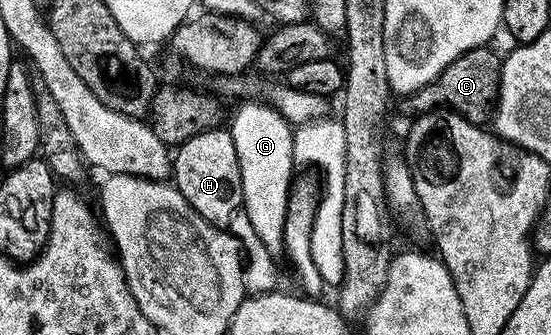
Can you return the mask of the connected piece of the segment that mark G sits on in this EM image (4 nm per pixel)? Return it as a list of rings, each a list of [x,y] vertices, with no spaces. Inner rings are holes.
[[[247,99],[242,102],[243,105],[235,113],[235,118],[232,119],[231,125],[229,121],[229,132],[233,139],[233,147],[237,147],[237,163],[241,167],[241,191],[243,192],[243,208],[242,212],[249,215],[249,223],[253,223],[253,231],[257,231],[257,239],[261,239],[261,243],[265,243],[267,250],[272,255],[279,255],[283,253],[283,232],[285,231],[285,215],[287,214],[287,196],[291,193],[293,184],[293,176],[291,172],[297,169],[297,162],[295,159],[295,138],[296,134],[293,132],[293,125],[283,118],[278,110],[271,107],[271,105],[264,103],[259,99]]]

